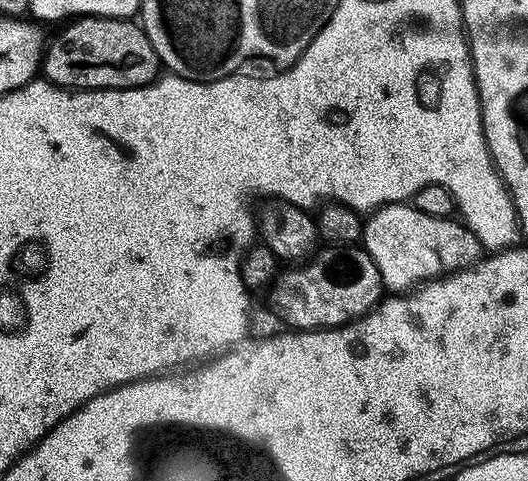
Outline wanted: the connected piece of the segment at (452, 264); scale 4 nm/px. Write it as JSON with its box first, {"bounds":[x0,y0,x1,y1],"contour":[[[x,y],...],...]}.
{"bounds":[360,202,484,293],"contour":[[[409,202],[389,203],[369,212],[362,224],[360,243],[372,257],[372,261],[376,261],[383,288],[390,293],[405,293],[429,280],[441,279],[442,276],[461,271],[464,267],[473,267],[484,251],[482,242],[467,229],[465,223],[454,217],[430,216]]]}

